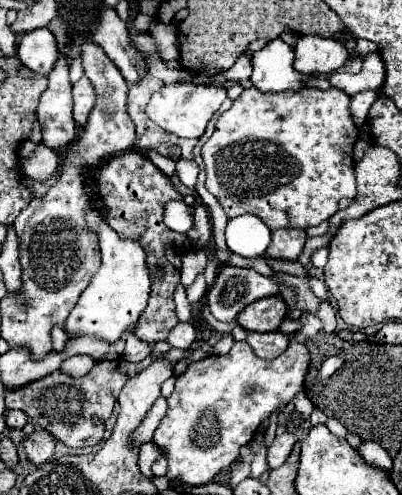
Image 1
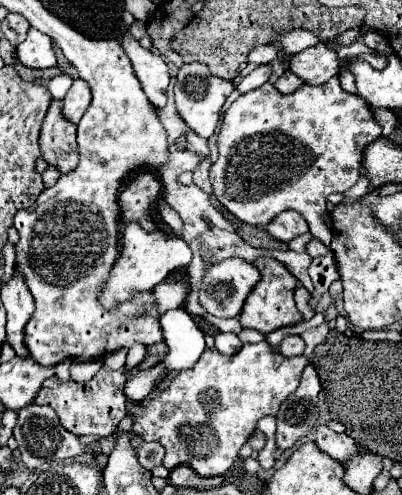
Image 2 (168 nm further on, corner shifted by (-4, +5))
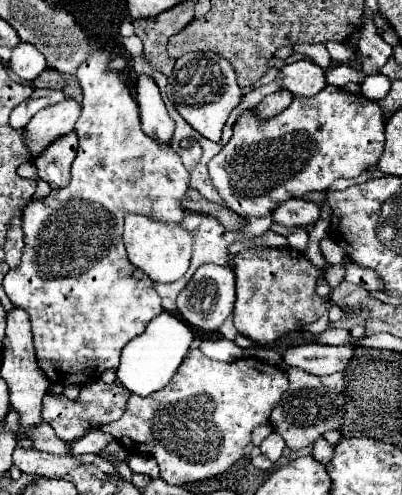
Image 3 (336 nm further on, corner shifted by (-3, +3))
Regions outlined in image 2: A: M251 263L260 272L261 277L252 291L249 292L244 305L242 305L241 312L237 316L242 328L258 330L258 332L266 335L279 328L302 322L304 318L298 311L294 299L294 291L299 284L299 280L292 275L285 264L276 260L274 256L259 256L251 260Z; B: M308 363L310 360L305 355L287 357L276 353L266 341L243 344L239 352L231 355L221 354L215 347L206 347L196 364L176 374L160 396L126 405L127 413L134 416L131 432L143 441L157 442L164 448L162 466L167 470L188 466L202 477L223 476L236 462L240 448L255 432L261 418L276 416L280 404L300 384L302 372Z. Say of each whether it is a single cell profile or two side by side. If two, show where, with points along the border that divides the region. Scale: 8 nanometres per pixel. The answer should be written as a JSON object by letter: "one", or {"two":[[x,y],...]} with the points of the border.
{"A":"one","B":"one"}

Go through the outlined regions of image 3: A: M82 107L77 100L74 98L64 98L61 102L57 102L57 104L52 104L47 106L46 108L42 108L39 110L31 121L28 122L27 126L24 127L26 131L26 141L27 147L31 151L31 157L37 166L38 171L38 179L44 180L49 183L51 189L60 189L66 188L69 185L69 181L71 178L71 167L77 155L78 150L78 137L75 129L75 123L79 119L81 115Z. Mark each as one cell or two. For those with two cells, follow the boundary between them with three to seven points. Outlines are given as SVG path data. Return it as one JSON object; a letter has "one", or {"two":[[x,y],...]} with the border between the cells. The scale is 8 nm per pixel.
{"A":{"two":[[73,131],[57,137],[34,159]]}}

